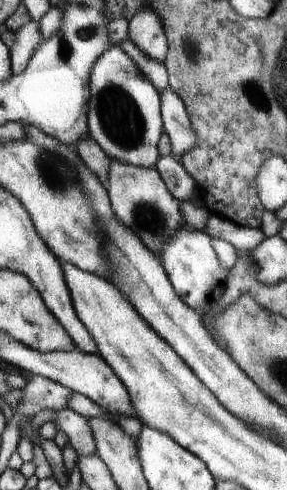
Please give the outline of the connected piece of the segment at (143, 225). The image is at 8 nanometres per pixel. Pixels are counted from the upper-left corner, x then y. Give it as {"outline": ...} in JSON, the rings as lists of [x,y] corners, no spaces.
{"outline":[[[111,160],[108,169],[108,183],[110,203],[117,215],[139,239],[159,258],[164,248],[176,233],[187,227],[183,213],[179,208],[178,199],[167,190],[165,182],[156,168],[140,168],[118,160]]]}

